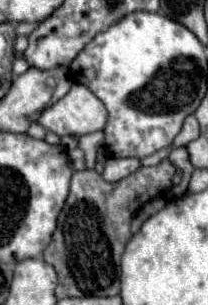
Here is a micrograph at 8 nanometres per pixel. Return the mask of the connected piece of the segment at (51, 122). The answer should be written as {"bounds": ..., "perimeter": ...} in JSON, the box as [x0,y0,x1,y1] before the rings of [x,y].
{"bounds":[37,84,107,136],"perimeter":[[[73,84],[59,102],[49,106],[39,116],[37,122],[47,132],[53,132],[57,136],[81,136],[103,130],[107,122],[107,110],[89,88]]]}

